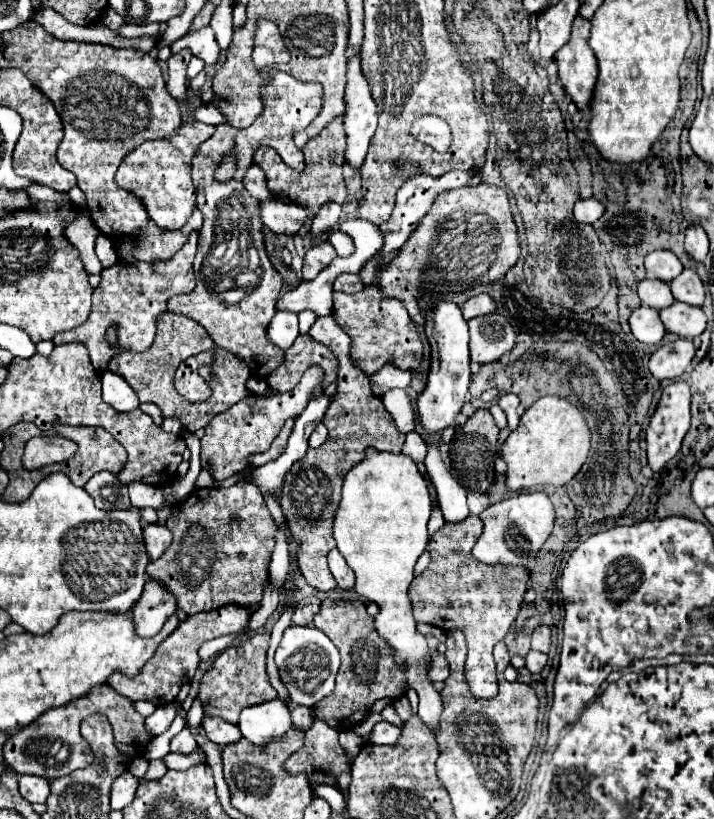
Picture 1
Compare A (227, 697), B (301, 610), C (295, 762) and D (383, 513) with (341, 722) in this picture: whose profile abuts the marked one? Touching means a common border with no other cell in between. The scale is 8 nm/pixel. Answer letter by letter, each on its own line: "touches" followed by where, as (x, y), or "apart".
A: apart
B: touches (317, 612)
C: touches (327, 724)
D: touches (391, 650)

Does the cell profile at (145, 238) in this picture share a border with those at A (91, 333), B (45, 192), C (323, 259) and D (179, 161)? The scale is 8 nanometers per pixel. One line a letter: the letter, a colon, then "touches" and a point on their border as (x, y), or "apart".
A: touches (158, 260)
B: apart
C: apart
D: touches (171, 229)

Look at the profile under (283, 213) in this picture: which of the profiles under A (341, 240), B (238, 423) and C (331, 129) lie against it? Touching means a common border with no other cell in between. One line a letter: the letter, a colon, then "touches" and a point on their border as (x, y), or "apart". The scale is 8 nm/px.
A: apart
B: apart
C: touches (303, 206)

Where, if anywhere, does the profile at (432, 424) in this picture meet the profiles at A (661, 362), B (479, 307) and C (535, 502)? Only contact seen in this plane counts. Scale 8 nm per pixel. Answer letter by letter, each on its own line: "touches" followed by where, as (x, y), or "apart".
A: apart
B: touches (463, 315)
C: apart

